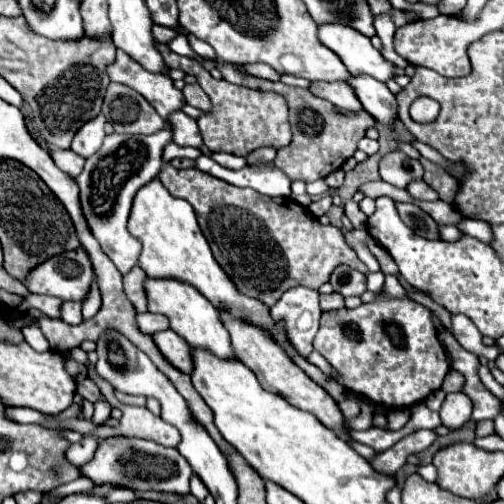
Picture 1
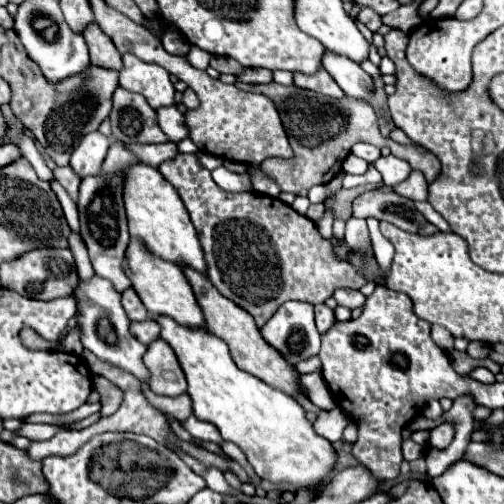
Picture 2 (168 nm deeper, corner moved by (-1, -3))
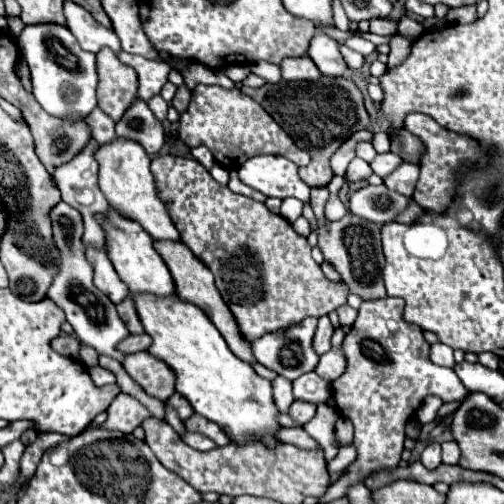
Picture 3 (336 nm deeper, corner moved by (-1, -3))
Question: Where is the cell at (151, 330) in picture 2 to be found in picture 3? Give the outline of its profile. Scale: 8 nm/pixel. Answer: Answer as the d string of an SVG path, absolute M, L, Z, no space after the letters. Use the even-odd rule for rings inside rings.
M142 333L142 335L130 335L130 337L126 337L126 339L118 345L118 349L130 355L130 353L148 349L150 345L152 345L152 337L148 337L148 333Z

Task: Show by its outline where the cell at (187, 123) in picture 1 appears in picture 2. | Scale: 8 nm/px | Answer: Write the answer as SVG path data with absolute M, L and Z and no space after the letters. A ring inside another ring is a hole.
M174 105L160 107L160 109L156 109L156 113L158 113L158 125L168 135L170 141L176 143L176 141L186 137L188 129L184 125L184 117L182 117L182 113Z

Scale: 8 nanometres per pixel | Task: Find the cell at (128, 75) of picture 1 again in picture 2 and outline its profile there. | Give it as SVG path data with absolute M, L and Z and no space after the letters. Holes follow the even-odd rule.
M124 53L122 61L124 69L120 71L120 87L144 95L152 109L174 105L176 91L164 67L144 63L132 53Z

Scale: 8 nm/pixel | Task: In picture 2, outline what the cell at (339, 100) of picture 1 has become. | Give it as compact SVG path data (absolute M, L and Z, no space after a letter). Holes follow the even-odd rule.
M318 69L318 71L312 73L312 75L306 75L306 73L296 71L296 73L294 73L294 85L296 85L296 87L302 87L302 89L316 91L316 93L322 93L322 95L338 97L338 99L344 97L342 89L336 85L336 81L332 81L332 77L328 75L328 71L324 71L324 69Z

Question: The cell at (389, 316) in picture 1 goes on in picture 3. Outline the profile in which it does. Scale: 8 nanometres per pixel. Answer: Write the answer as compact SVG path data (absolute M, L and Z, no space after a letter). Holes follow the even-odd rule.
M400 297L364 301L358 319L354 321L354 329L350 329L342 341L346 371L332 383L332 391L338 411L354 423L354 447L358 455L320 503L342 497L348 487L364 483L372 473L398 467L404 451L406 423L414 417L424 397L438 395L444 403L468 397L468 389L454 369L430 361L430 343L424 339L422 329L406 323L402 313L404 299Z

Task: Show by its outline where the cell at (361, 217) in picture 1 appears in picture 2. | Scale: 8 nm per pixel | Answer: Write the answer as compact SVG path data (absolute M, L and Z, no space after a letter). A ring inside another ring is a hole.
M366 191L354 199L352 215L362 219L378 219L388 221L404 231L416 233L420 227L426 225L424 215L414 207L412 199L400 197L396 193L382 193L382 191Z

